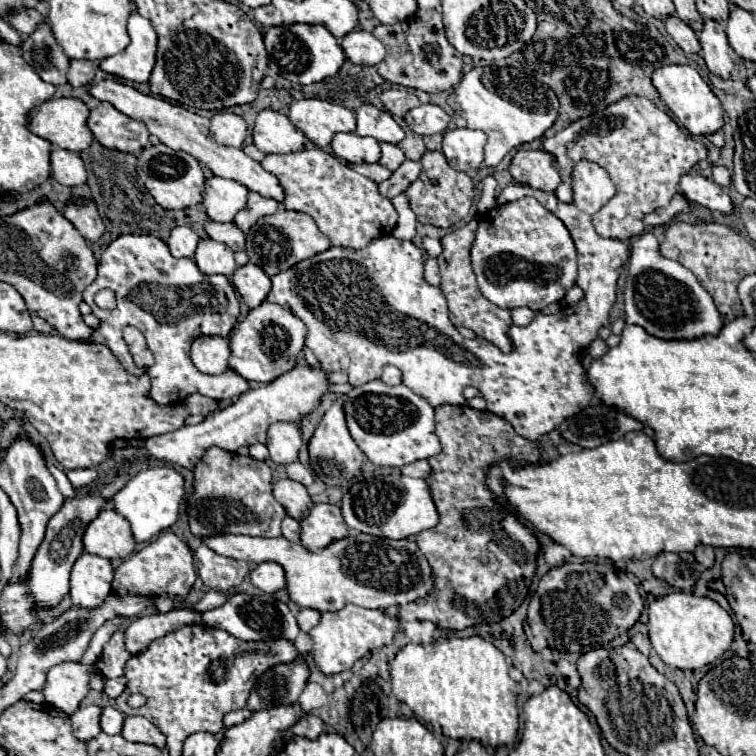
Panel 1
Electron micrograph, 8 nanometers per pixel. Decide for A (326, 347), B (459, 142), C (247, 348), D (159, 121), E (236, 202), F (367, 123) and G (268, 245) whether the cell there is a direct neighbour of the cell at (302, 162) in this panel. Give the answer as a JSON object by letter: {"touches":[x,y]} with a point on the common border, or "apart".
{"A":{"touches":[361,247]},"B":"apart","C":"apart","D":{"touches":[277,179]},"E":"apart","F":"apart","G":{"touches":[313,221]}}

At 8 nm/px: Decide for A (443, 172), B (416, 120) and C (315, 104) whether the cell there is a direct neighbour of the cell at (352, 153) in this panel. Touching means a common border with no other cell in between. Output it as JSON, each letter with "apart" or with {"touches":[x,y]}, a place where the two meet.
{"A":"apart","B":"apart","C":{"touches":[338,133]}}

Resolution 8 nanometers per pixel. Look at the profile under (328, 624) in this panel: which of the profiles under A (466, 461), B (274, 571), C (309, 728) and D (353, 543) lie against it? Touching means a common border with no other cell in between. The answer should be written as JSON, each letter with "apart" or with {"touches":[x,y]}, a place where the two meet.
{"A":{"touches":[390,616]},"B":"apart","C":"apart","D":{"touches":[355,605]}}

